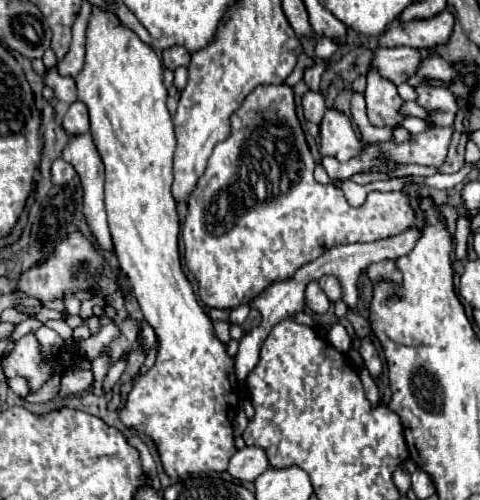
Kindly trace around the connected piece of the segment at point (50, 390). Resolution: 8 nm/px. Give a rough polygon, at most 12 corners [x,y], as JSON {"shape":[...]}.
{"shape":[[60,373],[28,395],[30,403],[46,403],[60,391]]}

